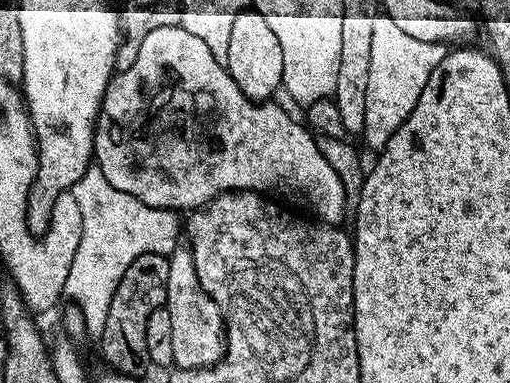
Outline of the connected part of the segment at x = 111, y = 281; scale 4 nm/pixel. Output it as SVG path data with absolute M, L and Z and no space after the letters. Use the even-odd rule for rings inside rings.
M96 165L87 169L71 192L80 206L83 231L67 275L64 296L82 312L86 332L98 337L104 331L109 303L121 275L142 254L170 256L174 253L181 239L181 219L172 209L149 207L118 191Z

